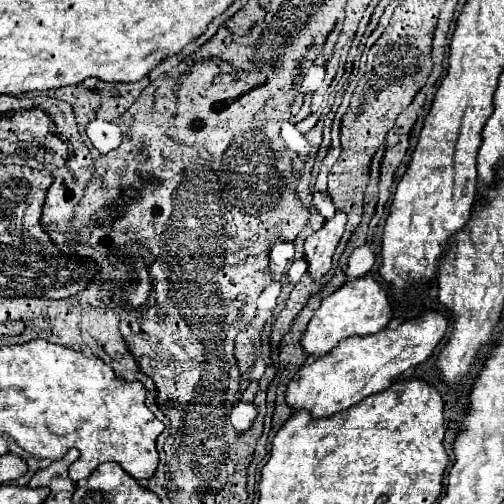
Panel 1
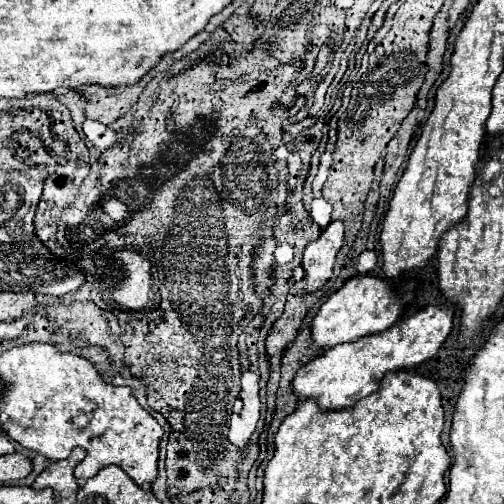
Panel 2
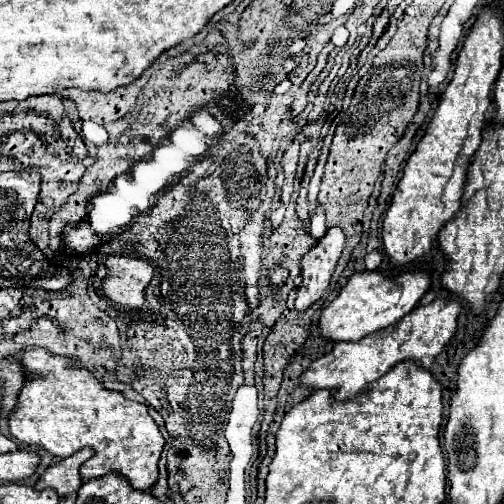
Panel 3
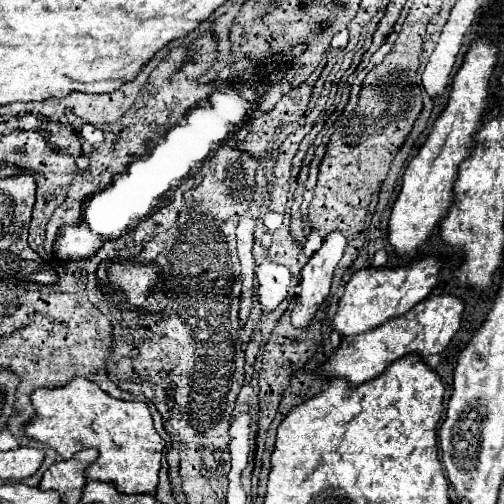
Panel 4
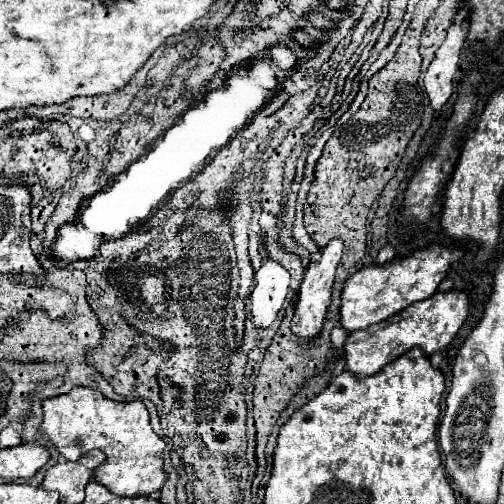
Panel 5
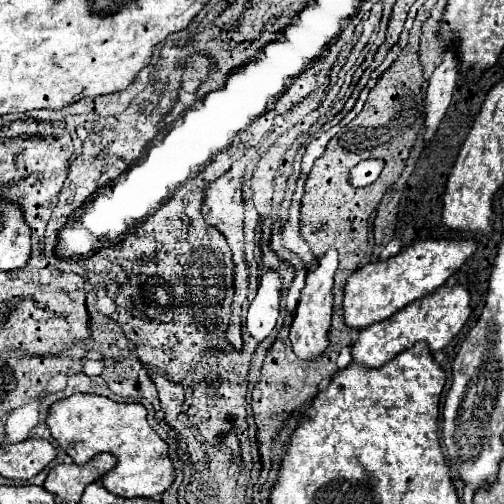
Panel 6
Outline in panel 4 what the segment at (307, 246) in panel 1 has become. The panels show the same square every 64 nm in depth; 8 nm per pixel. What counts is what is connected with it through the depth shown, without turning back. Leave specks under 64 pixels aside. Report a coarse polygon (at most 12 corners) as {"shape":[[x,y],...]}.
{"shape":[[328,234],[302,268],[292,310],[294,328],[308,328],[328,298],[346,238]]}

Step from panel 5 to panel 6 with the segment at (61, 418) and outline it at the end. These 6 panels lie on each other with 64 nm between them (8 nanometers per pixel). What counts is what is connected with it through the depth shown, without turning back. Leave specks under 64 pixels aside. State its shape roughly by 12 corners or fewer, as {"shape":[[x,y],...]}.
{"shape":[[96,394],[52,404],[46,422],[76,464],[108,452],[122,498],[176,478],[142,404]]}

